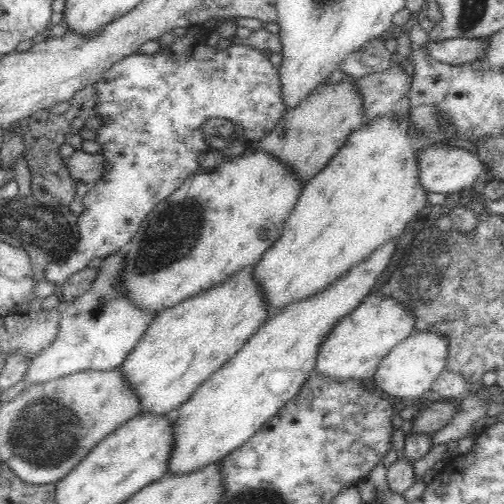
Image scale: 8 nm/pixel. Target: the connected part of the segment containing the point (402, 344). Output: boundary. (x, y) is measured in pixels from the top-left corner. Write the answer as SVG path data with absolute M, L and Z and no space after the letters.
M418 332L400 341L376 366L372 380L376 389L386 398L400 400L415 399L423 402L439 374L446 366L446 340L430 332Z

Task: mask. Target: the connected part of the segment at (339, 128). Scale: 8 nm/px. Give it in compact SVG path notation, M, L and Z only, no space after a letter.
M355 80L350 82L328 83L323 87L318 87L303 103L298 107L285 113L277 121L276 126L260 140L253 141L259 149L268 155L272 155L288 167L288 171L296 173L296 179L304 186L315 174L318 174L327 166L330 159L347 143L347 138L362 125L362 97L358 95L358 87L354 85Z

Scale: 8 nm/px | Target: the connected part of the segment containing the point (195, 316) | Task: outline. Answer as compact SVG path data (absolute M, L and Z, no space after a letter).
M254 266L228 278L224 284L198 296L192 296L182 304L176 304L176 307L164 310L154 317L136 347L128 352L119 366L124 385L132 389L139 400L141 416L172 415L180 405L190 400L192 393L204 380L227 363L260 329L269 316L269 306L255 282L252 268Z

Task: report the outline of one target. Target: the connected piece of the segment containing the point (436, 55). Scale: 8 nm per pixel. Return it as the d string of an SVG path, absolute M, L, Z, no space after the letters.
M450 38L440 42L429 40L422 49L435 61L460 65L480 60L480 56L484 56L484 46L486 43L482 39Z

